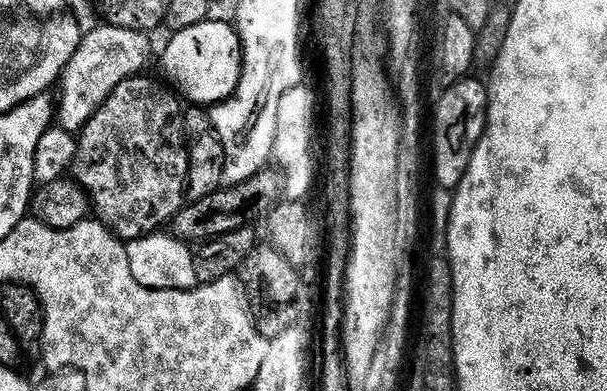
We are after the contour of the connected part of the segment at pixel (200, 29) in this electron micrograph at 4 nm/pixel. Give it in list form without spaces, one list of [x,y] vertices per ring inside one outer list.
[[[208,19],[197,23],[195,26],[171,33],[169,39],[171,39],[171,42],[163,49],[164,75],[162,74],[162,76],[170,82],[174,92],[184,102],[190,103],[195,107],[212,107],[220,102],[225,102],[228,97],[234,95],[243,78],[244,71],[243,45],[239,42],[239,37],[235,33],[234,24],[227,22],[226,25],[223,21]]]

